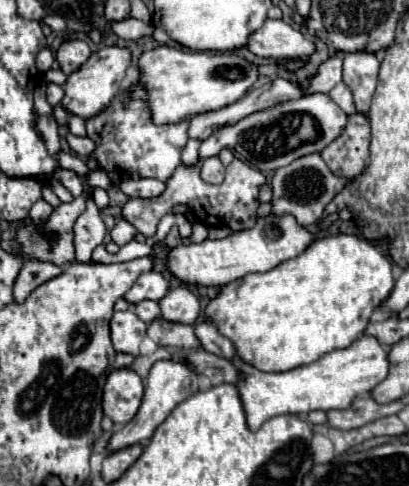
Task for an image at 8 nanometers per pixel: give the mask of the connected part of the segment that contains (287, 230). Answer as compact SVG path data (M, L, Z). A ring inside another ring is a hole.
M269 215L259 219L255 227L231 233L225 239L217 239L217 241L205 239L203 243L175 247L169 253L167 265L169 265L169 271L187 285L223 287L239 277L245 277L247 273L263 273L277 267L283 261L295 259L313 241L315 241L315 235L307 231L305 227L301 227L293 215L281 215L281 217Z

